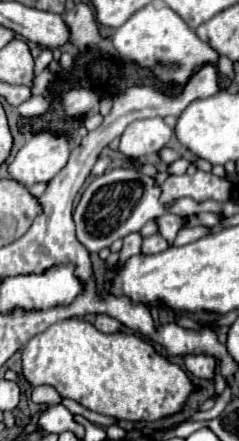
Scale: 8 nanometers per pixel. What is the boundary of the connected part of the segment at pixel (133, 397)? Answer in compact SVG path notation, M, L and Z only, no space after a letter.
M79 318L55 322L45 332L33 336L23 346L23 374L33 386L51 384L61 396L73 398L103 416L129 422L157 422L173 416L183 410L187 398L199 388L175 362L155 352L153 344L145 338L135 334L103 334L91 322Z

